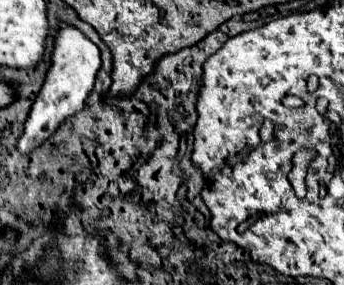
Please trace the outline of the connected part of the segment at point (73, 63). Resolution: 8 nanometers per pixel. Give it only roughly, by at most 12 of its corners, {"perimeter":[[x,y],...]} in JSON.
{"perimeter":[[61,25],[53,65],[23,125],[29,155],[87,107],[101,55]]}

